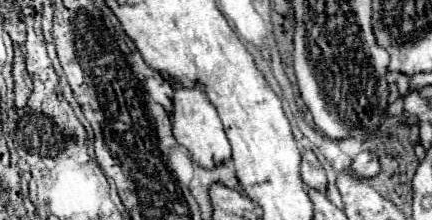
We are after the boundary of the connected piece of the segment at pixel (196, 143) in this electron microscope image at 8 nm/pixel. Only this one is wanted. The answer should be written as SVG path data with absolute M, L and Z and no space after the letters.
M195 82L193 88L187 86L177 86L173 88L173 112L171 112L171 124L173 124L173 136L177 140L177 144L181 144L183 148L189 150L191 158L199 164L199 166L215 166L223 160L227 160L231 156L231 146L229 140L223 132L219 114L215 110L215 106L209 102L205 88L201 82Z

